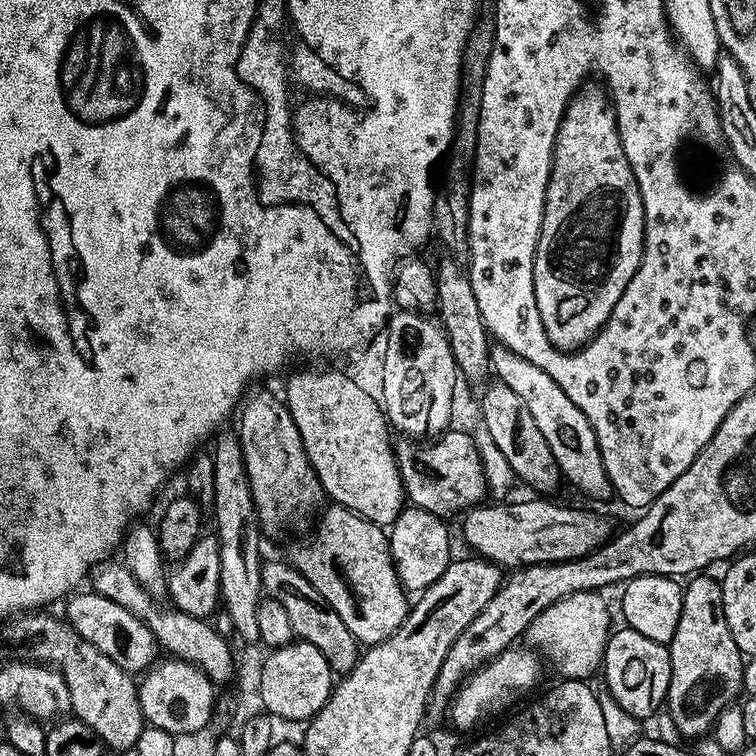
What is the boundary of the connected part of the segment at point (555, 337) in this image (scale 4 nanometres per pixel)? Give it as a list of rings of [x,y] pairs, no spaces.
[[[581,87],[580,91],[572,97],[568,109],[558,130],[556,146],[552,150],[552,177],[546,186],[546,202],[542,214],[542,230],[538,234],[538,246],[534,254],[534,298],[538,298],[538,314],[542,314],[542,326],[546,326],[546,338],[556,348],[565,350],[579,350],[603,328],[610,318],[614,306],[618,306],[618,298],[630,286],[630,278],[638,270],[638,266],[644,257],[644,207],[642,206],[642,194],[638,190],[638,182],[634,178],[634,170],[624,153],[620,131],[616,125],[616,109],[613,108],[609,93],[603,87]]]

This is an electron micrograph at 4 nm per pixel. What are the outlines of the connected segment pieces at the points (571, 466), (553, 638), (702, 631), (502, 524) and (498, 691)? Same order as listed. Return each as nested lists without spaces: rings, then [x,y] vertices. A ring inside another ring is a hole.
[[[492,344],[488,362],[495,379],[510,386],[510,390],[514,390],[514,394],[518,394],[518,398],[526,402],[530,414],[534,417],[534,423],[537,424],[538,430],[542,430],[546,443],[550,445],[550,454],[554,454],[558,462],[561,477],[564,477],[567,483],[569,480],[582,495],[589,496],[592,500],[613,499],[612,483],[606,474],[606,466],[602,462],[602,454],[594,438],[594,430],[586,414],[582,414],[582,410],[578,410],[578,406],[574,406],[570,398],[566,398],[566,390],[562,390],[562,386],[558,386],[558,382],[554,382],[554,378],[546,374],[546,370],[538,370],[534,362],[526,362],[526,358],[514,354],[514,350],[504,344]]]
[[[599,591],[575,592],[542,610],[534,622],[530,622],[526,633],[526,640],[533,649],[539,650],[545,657],[552,659],[552,664],[566,680],[588,680],[592,675],[597,675],[604,659],[604,647],[608,645],[608,637],[613,631],[612,616],[608,613],[608,604],[603,600]]]
[[[696,574],[687,581],[682,618],[678,618],[678,630],[667,645],[672,669],[666,713],[684,738],[707,737],[719,715],[735,705],[744,692],[746,660],[734,642],[734,634],[730,634],[730,626],[726,626],[720,580],[708,575],[712,574]]]
[[[548,498],[532,499],[536,500],[520,500],[517,504],[485,502],[463,513],[464,540],[476,551],[473,553],[508,570],[530,564],[567,564],[596,551],[613,535],[611,522],[596,512],[563,508],[551,504]]]
[[[520,647],[507,648],[502,654],[494,657],[489,664],[473,672],[460,685],[446,712],[447,719],[452,719],[452,724],[458,731],[468,732],[475,724],[482,723],[487,716],[510,707],[512,692],[528,692],[539,682],[541,657],[531,647]]]

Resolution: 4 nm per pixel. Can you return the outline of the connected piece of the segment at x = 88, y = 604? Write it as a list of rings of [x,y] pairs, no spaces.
[[[91,590],[73,593],[65,601],[64,606],[66,606],[64,616],[71,627],[100,653],[120,666],[124,672],[140,674],[157,661],[160,654],[159,641],[137,616],[131,614],[124,606],[119,606],[116,602],[111,602],[110,598]]]

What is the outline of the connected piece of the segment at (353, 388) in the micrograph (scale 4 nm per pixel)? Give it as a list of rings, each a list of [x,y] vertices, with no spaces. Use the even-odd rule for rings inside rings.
[[[308,368],[305,372],[294,373],[286,384],[284,401],[294,426],[298,426],[298,434],[302,434],[302,446],[318,474],[325,497],[332,504],[341,504],[375,524],[390,526],[394,523],[406,507],[406,497],[396,461],[394,436],[382,404],[361,391],[348,372],[335,372],[332,368],[324,368],[321,372],[316,368]]]

